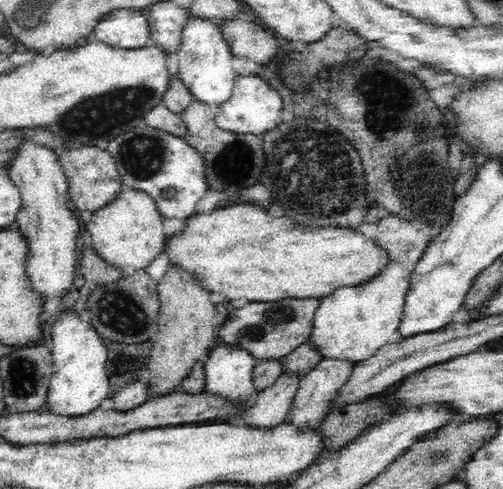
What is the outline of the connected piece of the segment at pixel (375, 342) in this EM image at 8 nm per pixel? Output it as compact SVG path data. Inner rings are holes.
M391 212L389 216L380 217L376 225L377 236L371 240L387 254L383 268L368 280L328 293L315 311L310 340L321 351L323 359L333 357L359 363L374 356L386 344L402 339L399 327L411 277L436 232L435 224L421 217L406 218Z

